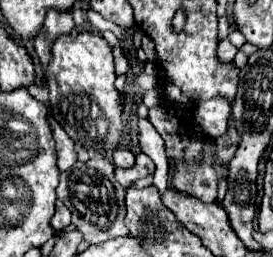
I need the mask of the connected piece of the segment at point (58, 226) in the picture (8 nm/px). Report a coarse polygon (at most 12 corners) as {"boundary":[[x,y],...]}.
{"boundary":[[57,202],[51,224],[57,232],[71,224],[71,212]]}

